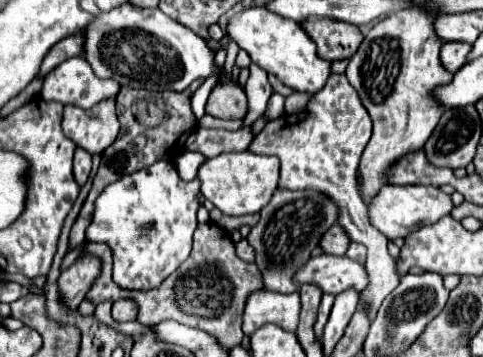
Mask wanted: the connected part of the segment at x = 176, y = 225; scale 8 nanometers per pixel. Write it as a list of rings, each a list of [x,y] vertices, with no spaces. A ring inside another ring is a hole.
[[[159,161],[137,173],[121,177],[95,201],[93,221],[87,229],[87,241],[105,243],[113,251],[113,281],[121,289],[129,291],[149,291],[159,287],[191,253],[193,231],[197,227],[197,193],[199,181],[183,181],[171,161]]]

